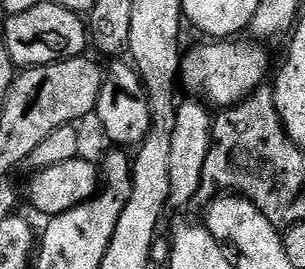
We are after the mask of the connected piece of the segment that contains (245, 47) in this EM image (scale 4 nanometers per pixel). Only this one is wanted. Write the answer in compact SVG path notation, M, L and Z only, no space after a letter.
M222 38L217 42L202 43L206 44L192 49L191 52L189 49L182 58L180 84L190 91L187 93L191 97L205 98L215 109L225 110L248 99L257 88L267 83L270 56L262 49L265 47L261 43L250 38Z

